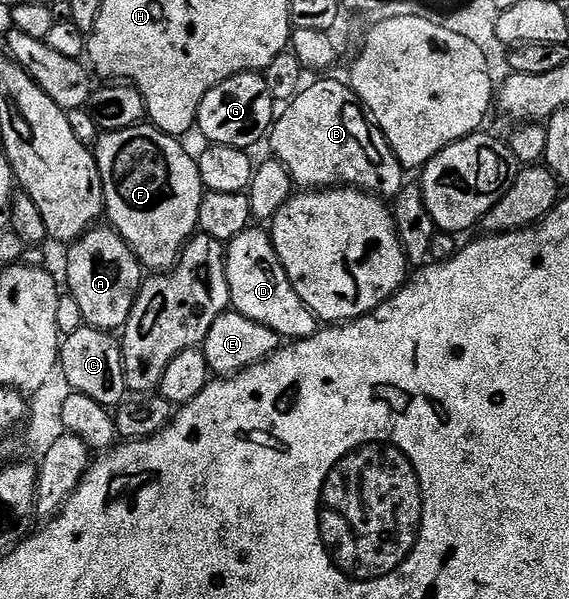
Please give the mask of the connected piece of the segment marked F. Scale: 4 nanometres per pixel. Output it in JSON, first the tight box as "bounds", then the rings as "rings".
{"bounds":[93,122,205,274],"rings":[[[144,122],[125,130],[102,133],[93,148],[101,174],[106,219],[111,219],[108,220],[110,227],[132,248],[144,269],[155,274],[162,274],[178,264],[184,244],[196,235],[205,195],[196,157],[190,156],[179,144],[182,143],[176,137]]]}

